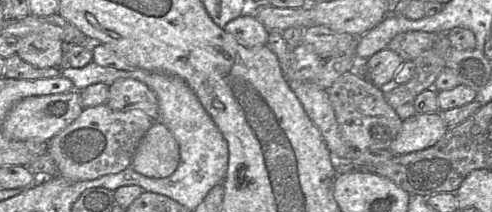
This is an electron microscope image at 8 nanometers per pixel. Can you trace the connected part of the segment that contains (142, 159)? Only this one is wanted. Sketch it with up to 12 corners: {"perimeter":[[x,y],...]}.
{"perimeter":[[154,121],[130,168],[166,178],[180,163],[172,132]]}

